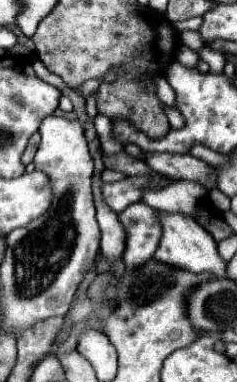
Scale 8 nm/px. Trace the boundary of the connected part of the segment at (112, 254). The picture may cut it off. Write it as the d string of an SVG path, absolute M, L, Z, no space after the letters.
M93 176L92 192L94 196L94 204L96 208L96 219L100 224L100 252L108 258L108 260L116 260L122 256L124 252L124 228L118 222L118 214L112 212L106 204L104 204L100 190L101 176Z

